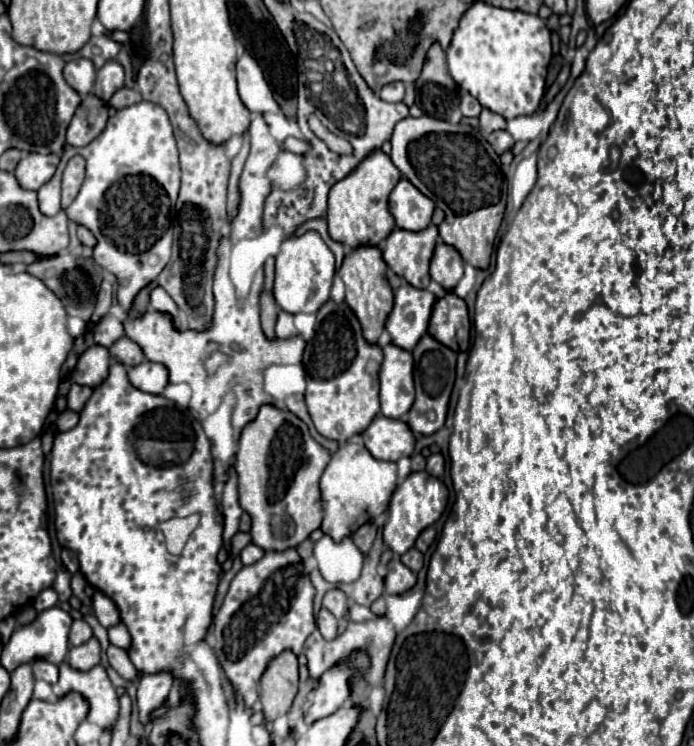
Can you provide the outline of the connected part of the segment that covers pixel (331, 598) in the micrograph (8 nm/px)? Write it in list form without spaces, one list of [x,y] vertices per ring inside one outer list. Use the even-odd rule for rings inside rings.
[[[331,589],[329,593],[325,593],[325,599],[323,599],[323,607],[329,609],[337,619],[341,619],[347,611],[349,611],[349,605],[347,605],[347,595],[339,589]]]

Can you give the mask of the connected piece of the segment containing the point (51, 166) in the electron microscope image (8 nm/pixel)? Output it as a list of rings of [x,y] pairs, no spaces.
[[[29,153],[19,161],[15,169],[15,177],[23,189],[37,191],[41,185],[45,185],[53,177],[57,165],[59,165],[59,157],[53,153],[49,155]]]

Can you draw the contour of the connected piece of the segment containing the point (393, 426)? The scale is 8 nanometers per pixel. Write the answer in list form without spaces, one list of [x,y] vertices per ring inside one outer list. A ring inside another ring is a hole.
[[[377,415],[361,433],[361,439],[367,451],[375,459],[383,461],[399,461],[401,457],[409,457],[415,447],[413,433],[405,429],[403,421],[385,421],[381,415]]]

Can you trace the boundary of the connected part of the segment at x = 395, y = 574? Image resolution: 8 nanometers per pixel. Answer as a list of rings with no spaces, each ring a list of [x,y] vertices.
[[[393,557],[387,565],[387,575],[385,575],[385,591],[387,593],[405,593],[415,585],[415,575],[401,565],[399,557]]]

